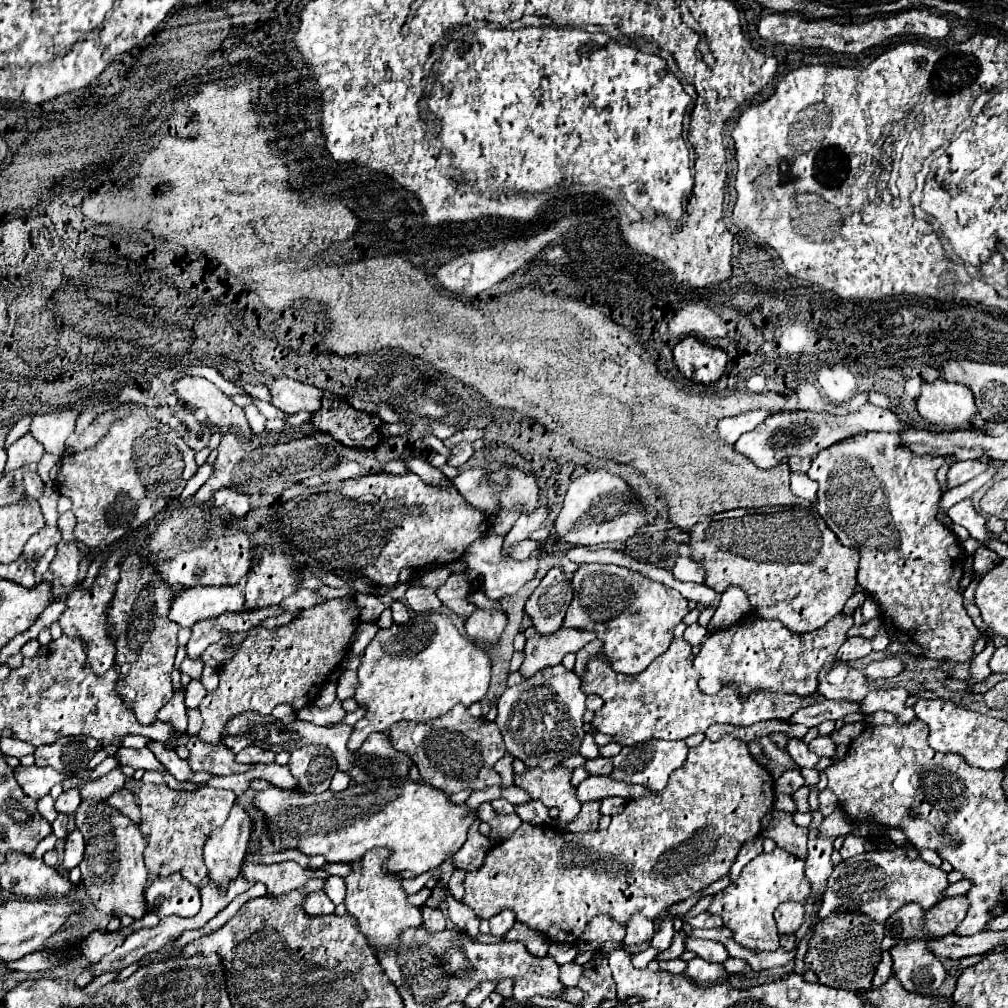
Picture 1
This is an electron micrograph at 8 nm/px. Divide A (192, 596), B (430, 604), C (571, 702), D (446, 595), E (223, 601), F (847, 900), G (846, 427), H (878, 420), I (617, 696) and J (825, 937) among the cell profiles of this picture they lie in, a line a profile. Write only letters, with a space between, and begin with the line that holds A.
A E
B
C
D
F
G H
I
J

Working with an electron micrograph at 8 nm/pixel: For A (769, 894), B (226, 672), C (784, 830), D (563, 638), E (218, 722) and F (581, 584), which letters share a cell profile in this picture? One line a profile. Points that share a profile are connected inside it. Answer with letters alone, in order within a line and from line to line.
A
B E
C
D
F

